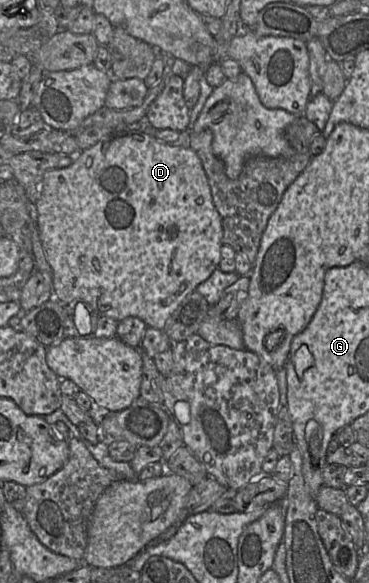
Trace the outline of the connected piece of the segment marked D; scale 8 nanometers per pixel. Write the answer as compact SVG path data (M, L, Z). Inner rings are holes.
M134 128L113 129L94 146L75 155L73 163L68 167L47 170L43 177L41 195L35 206L36 225L53 273L55 299L61 304L80 300L88 303L99 316L110 317L116 321L137 317L148 327L163 330L186 296L212 275L221 260L221 247L224 245L222 218L213 203L208 178L200 158L190 147L168 144Z

